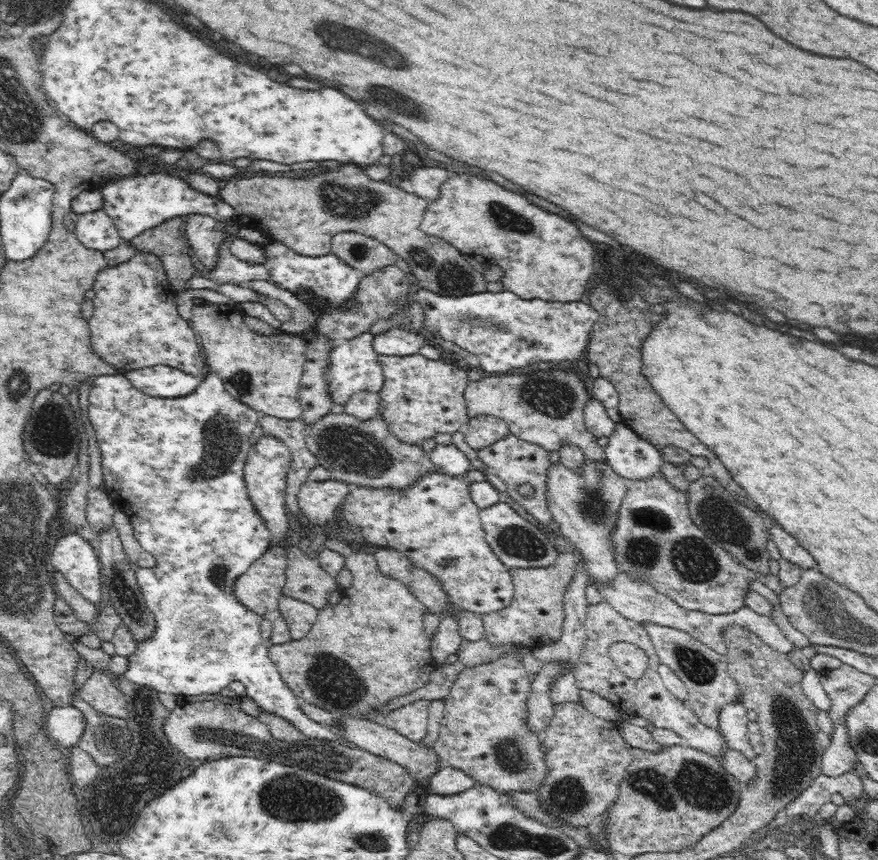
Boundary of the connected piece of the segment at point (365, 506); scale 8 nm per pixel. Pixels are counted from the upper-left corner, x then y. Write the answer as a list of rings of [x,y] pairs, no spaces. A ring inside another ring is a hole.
[[[436,470],[424,474],[420,479],[417,479],[412,486],[406,487],[405,489],[392,489],[386,487],[375,489],[372,487],[356,486],[353,488],[352,492],[346,496],[343,504],[338,509],[338,512],[341,513],[341,517],[344,519],[344,522],[347,522],[348,526],[351,526],[351,530],[359,531],[359,537],[363,538],[364,542],[372,543],[372,546],[377,546],[378,549],[393,548],[394,550],[401,552],[408,560],[412,561],[412,564],[416,566],[416,568],[421,568],[424,572],[433,576],[440,583],[442,592],[447,596],[449,609],[444,611],[444,614],[442,614],[442,621],[439,623],[438,629],[436,630],[433,638],[430,639],[430,653],[433,655],[433,658],[438,664],[443,664],[450,656],[456,657],[458,650],[460,650],[460,646],[462,646],[462,642],[465,640],[461,636],[461,624],[459,624],[461,620],[459,619],[459,616],[457,616],[459,613],[470,612],[474,615],[484,617],[485,615],[498,613],[498,611],[504,610],[504,608],[512,602],[514,596],[514,585],[510,569],[508,569],[495,555],[492,547],[488,544],[488,541],[486,541],[486,533],[484,533],[482,521],[480,520],[480,510],[471,499],[469,483],[464,481],[462,478],[452,477],[446,473],[442,473],[440,470]]]

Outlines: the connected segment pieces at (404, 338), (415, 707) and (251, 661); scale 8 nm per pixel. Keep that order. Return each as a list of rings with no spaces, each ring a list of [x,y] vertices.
[[[392,328],[383,335],[376,335],[373,345],[378,355],[408,356],[418,355],[425,346],[426,335],[404,328]]]
[[[427,701],[405,705],[404,708],[383,716],[380,724],[420,743],[428,729],[429,706],[430,703]]]
[[[212,371],[206,375],[205,379],[196,387],[196,390],[192,394],[184,395],[180,398],[156,398],[152,395],[144,394],[124,374],[100,375],[98,378],[94,378],[91,384],[88,402],[88,418],[96,433],[101,452],[101,472],[103,473],[105,487],[107,488],[107,496],[110,497],[110,500],[120,511],[125,512],[129,516],[139,543],[157,560],[157,565],[153,568],[142,569],[141,567],[134,567],[136,579],[138,579],[138,584],[140,589],[142,589],[142,596],[156,618],[157,634],[142,645],[138,643],[137,654],[128,657],[130,668],[124,672],[126,678],[129,678],[135,684],[152,688],[158,693],[175,694],[178,697],[200,696],[200,694],[212,695],[230,687],[232,682],[240,682],[245,685],[248,697],[254,699],[262,711],[272,713],[277,717],[282,717],[292,722],[292,725],[296,725],[296,728],[300,729],[300,732],[306,734],[308,738],[334,740],[348,744],[330,726],[314,722],[311,718],[302,714],[302,711],[299,709],[299,699],[286,685],[286,682],[280,676],[281,672],[278,672],[275,663],[270,659],[270,644],[265,644],[264,638],[261,636],[260,627],[263,617],[256,615],[246,605],[240,603],[236,593],[234,593],[233,587],[236,586],[236,578],[240,578],[254,564],[254,561],[260,558],[272,546],[270,531],[263,523],[263,518],[255,511],[255,507],[252,506],[246,483],[243,480],[243,468],[248,448],[253,441],[252,432],[254,432],[254,428],[258,426],[261,420],[260,411],[250,408],[250,406],[244,404],[244,401],[240,401],[230,395],[226,391],[226,385],[224,385],[222,377]]]

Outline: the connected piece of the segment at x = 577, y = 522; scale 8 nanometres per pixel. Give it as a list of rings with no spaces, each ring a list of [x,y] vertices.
[[[552,464],[548,468],[548,510],[560,524],[560,530],[576,544],[576,550],[580,552],[584,566],[593,576],[594,582],[612,583],[619,570],[614,559],[611,530],[629,483],[626,478],[618,476],[609,464],[604,468],[606,478],[598,478],[596,468],[586,464],[586,478],[580,478],[569,468],[564,468],[563,464]]]

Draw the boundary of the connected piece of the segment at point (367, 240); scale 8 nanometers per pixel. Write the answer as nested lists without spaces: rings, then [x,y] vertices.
[[[356,232],[336,234],[332,240],[331,248],[334,255],[347,262],[352,268],[362,271],[366,277],[373,276],[376,272],[387,268],[387,266],[396,266],[398,260],[400,260],[397,253],[390,249],[388,245]]]

